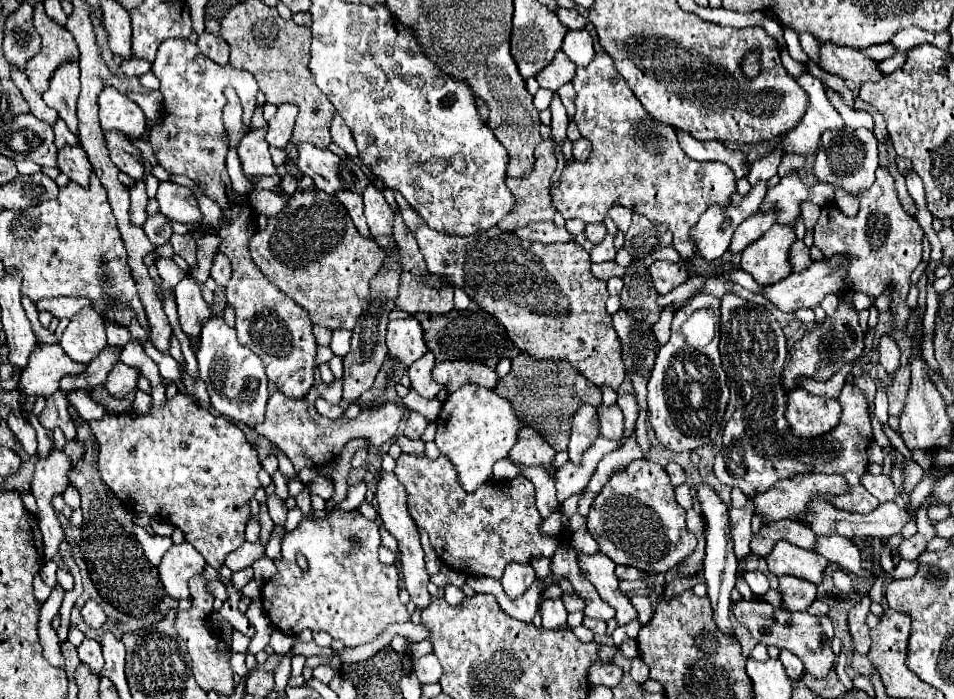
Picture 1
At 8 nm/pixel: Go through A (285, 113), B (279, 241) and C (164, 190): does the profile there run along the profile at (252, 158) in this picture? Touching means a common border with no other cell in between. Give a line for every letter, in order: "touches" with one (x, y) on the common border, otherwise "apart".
A: touches (266, 138)
B: apart
C: apart

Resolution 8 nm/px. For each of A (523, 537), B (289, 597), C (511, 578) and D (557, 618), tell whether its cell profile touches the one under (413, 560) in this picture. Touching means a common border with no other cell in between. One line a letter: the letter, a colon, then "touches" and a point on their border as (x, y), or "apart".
A: touches (406, 499)
B: touches (400, 576)
C: apart
D: apart

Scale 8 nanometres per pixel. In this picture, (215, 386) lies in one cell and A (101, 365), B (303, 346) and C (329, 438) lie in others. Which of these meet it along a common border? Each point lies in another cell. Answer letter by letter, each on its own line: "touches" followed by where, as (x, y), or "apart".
A: apart
B: touches (252, 351)
C: touches (264, 412)

